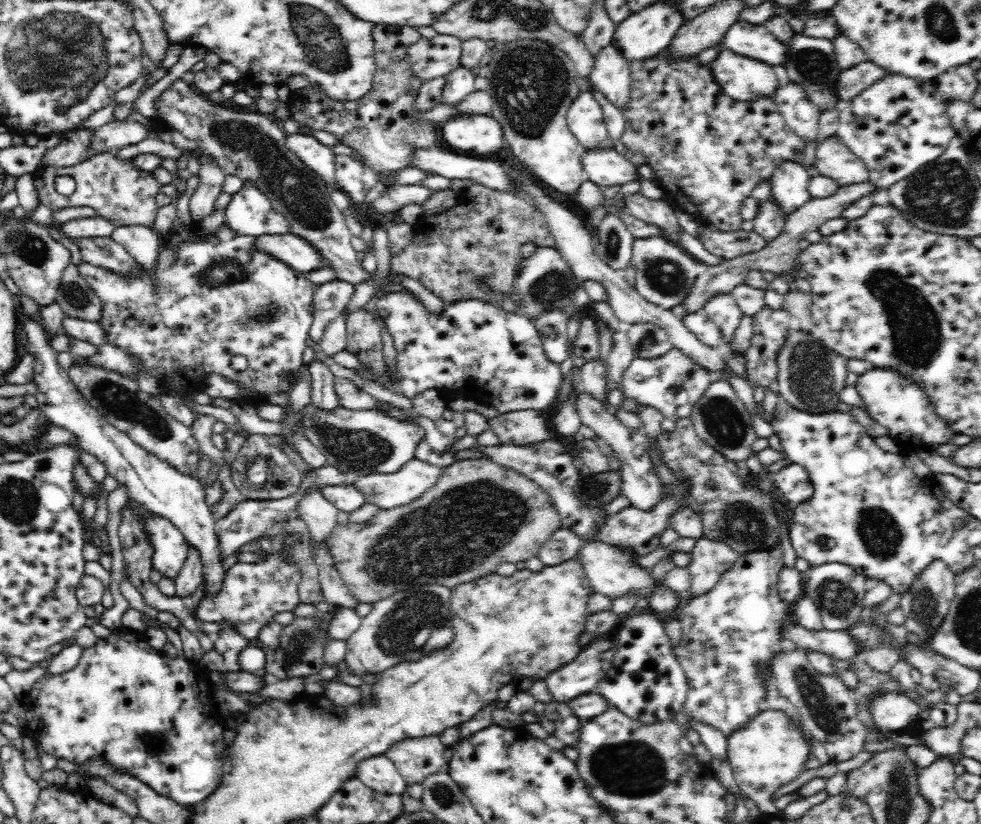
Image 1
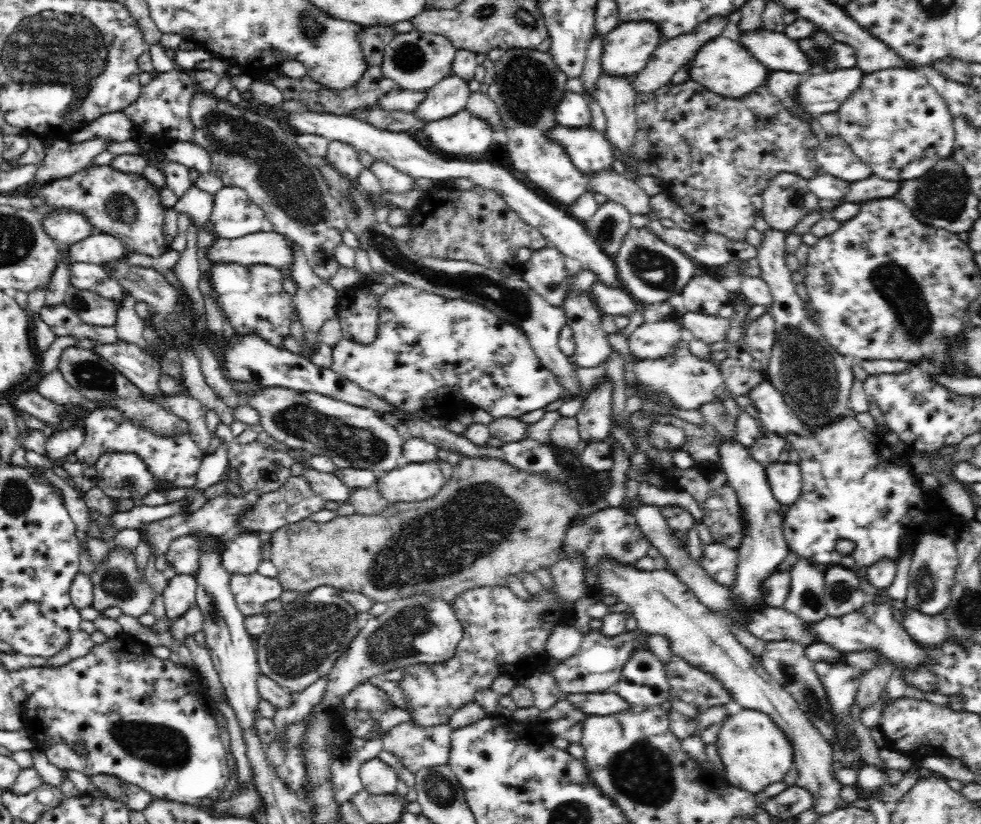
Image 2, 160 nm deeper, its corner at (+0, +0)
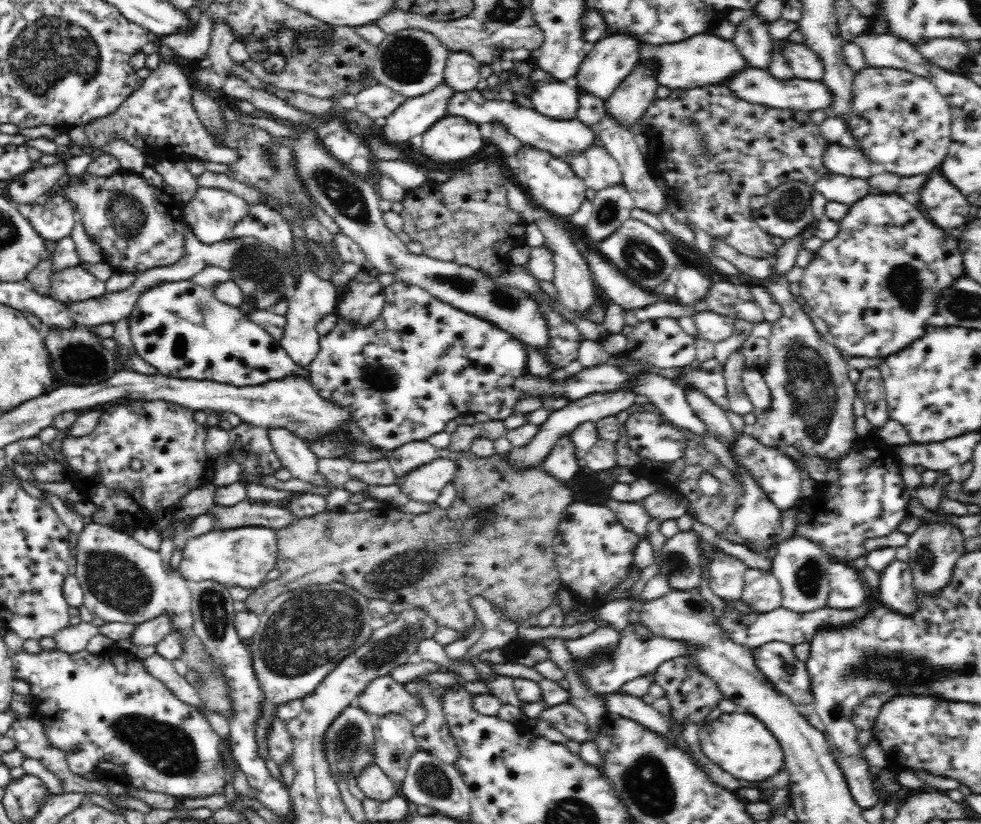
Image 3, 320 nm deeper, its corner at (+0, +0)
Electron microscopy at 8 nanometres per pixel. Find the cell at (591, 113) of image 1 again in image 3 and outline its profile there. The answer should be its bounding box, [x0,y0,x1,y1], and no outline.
[528,82,580,120]

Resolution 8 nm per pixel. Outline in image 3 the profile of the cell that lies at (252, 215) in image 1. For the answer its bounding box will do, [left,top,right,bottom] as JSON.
[181,187,248,244]

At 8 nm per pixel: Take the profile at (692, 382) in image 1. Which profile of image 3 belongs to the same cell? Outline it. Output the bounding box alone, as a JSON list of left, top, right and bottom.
[679,368,730,411]

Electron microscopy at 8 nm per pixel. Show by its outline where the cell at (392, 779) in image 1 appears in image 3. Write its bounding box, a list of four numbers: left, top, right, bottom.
[356,764,400,802]

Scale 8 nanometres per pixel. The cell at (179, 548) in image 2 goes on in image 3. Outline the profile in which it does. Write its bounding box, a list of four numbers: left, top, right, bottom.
[178,526,277,591]

